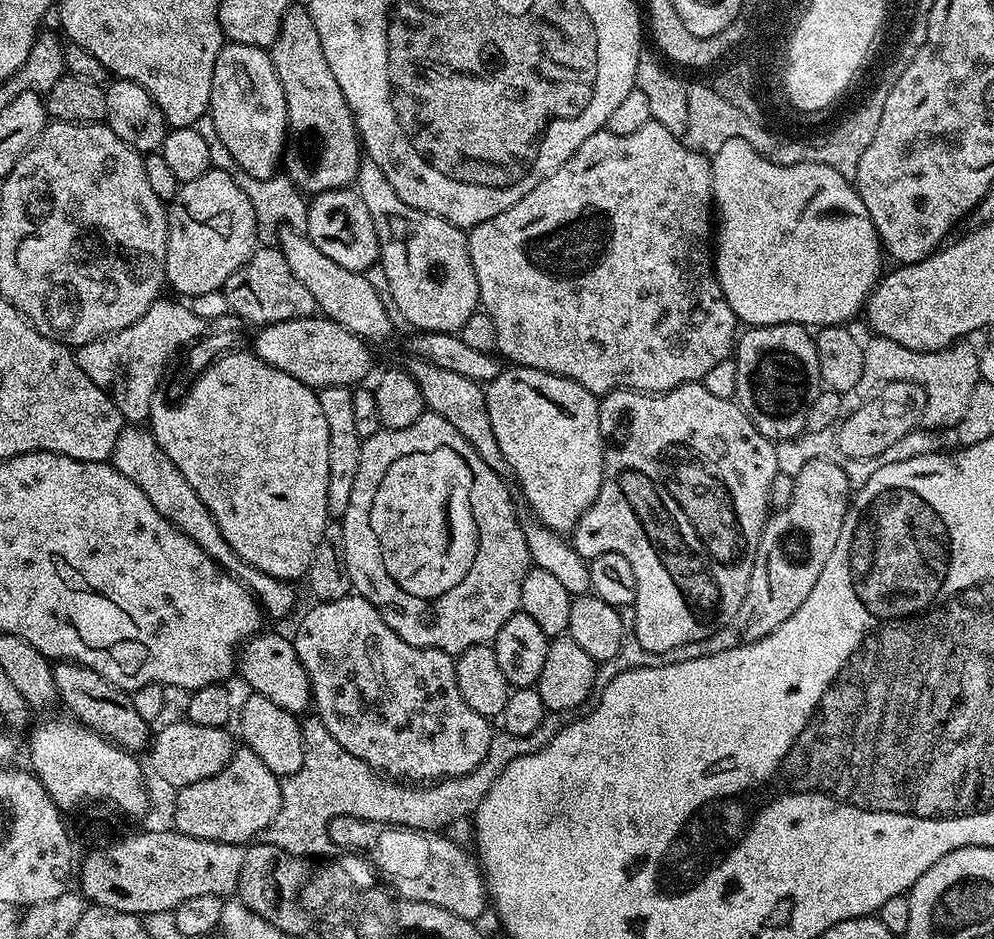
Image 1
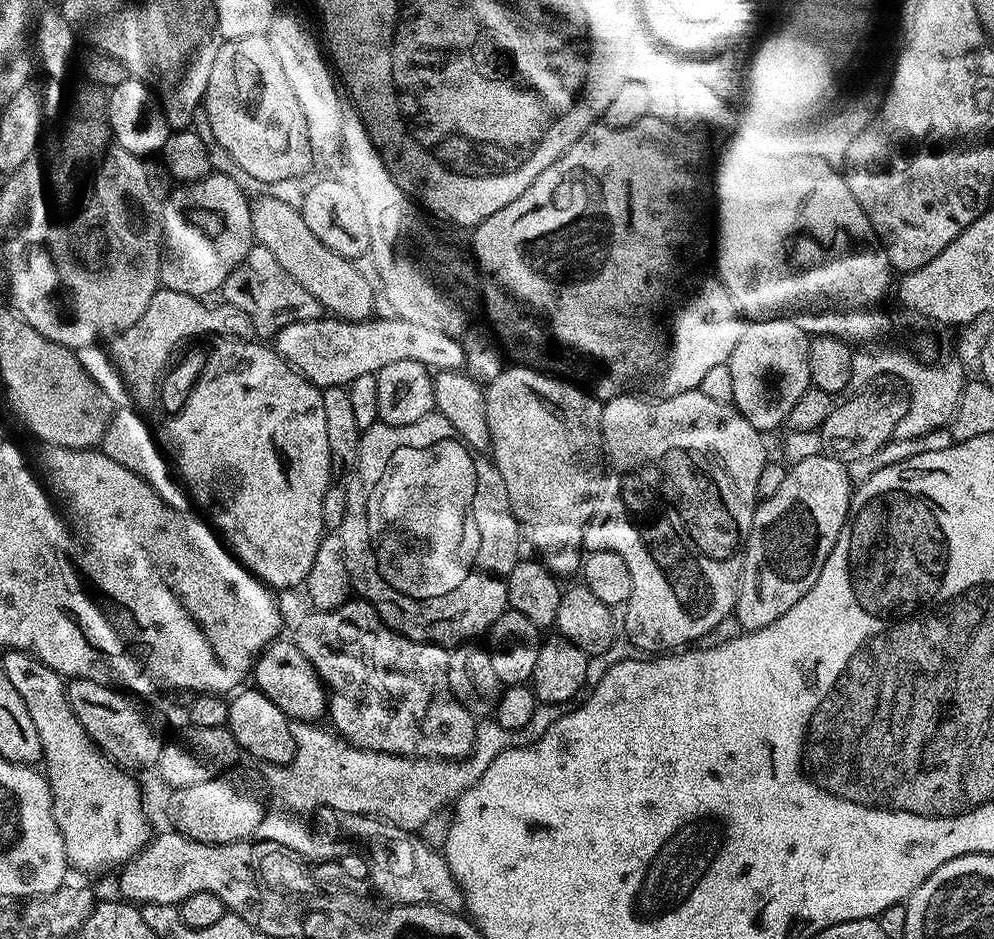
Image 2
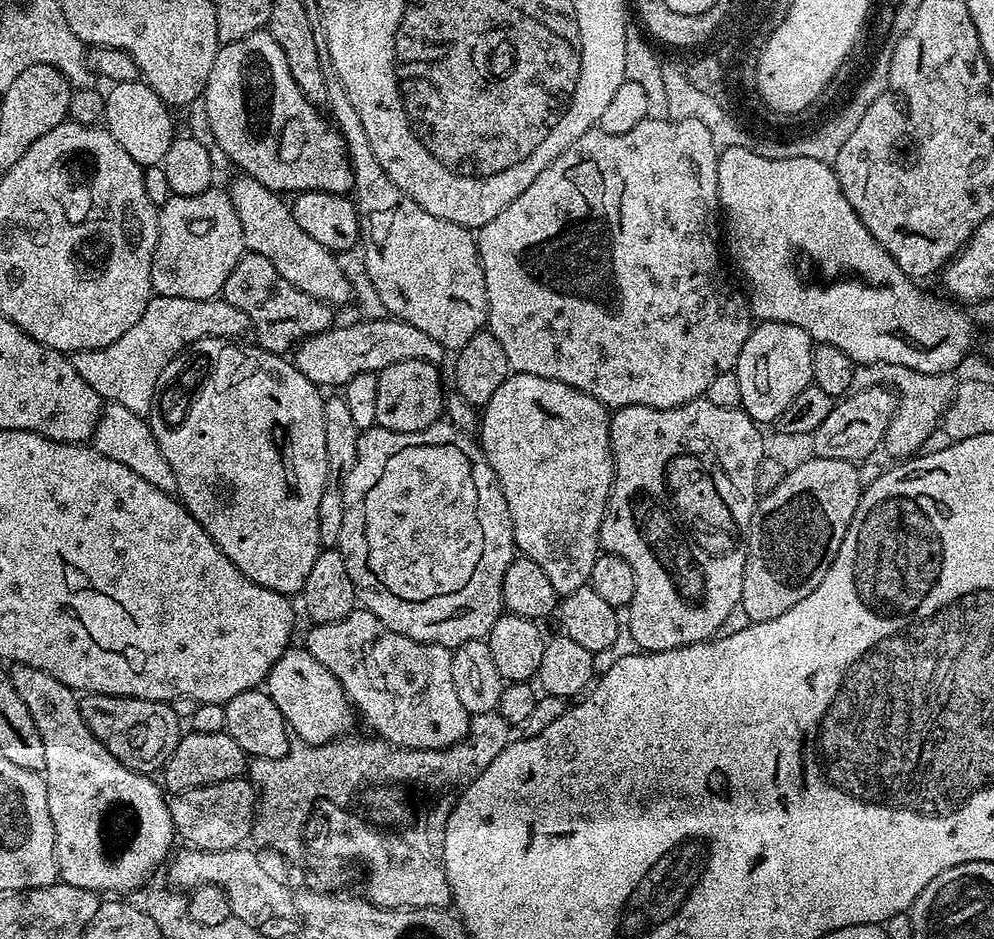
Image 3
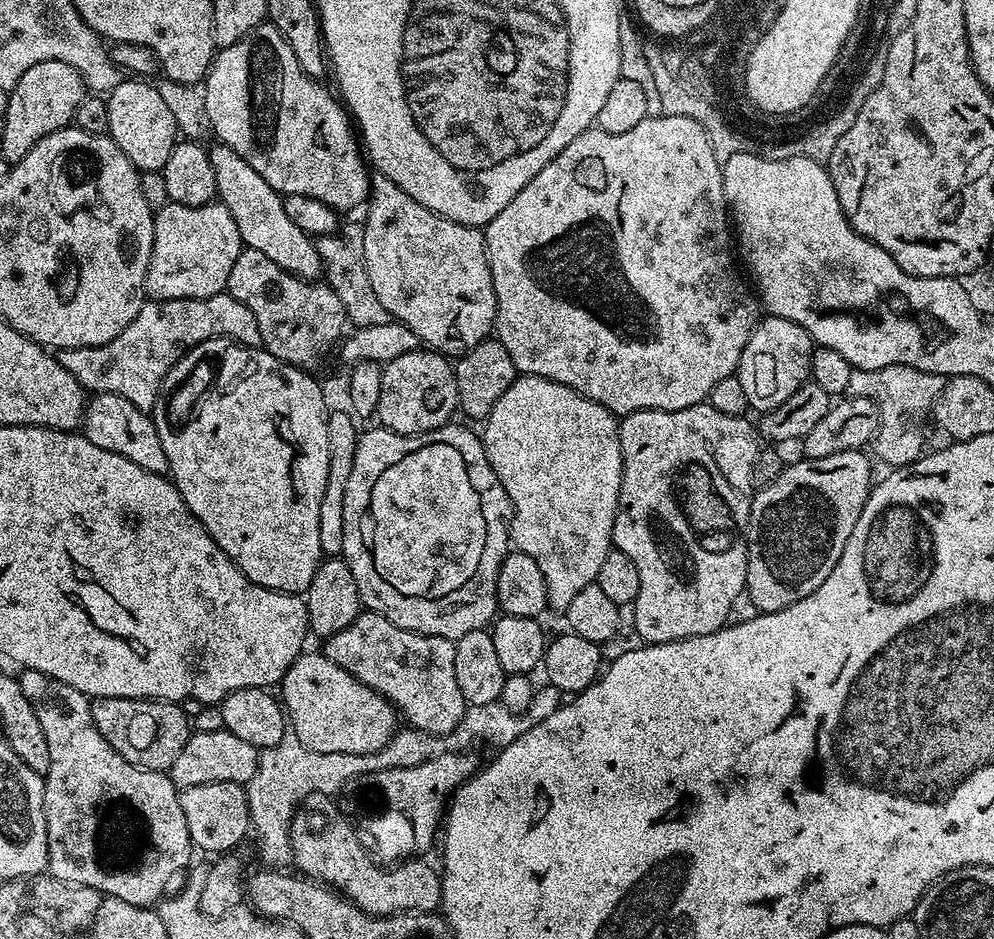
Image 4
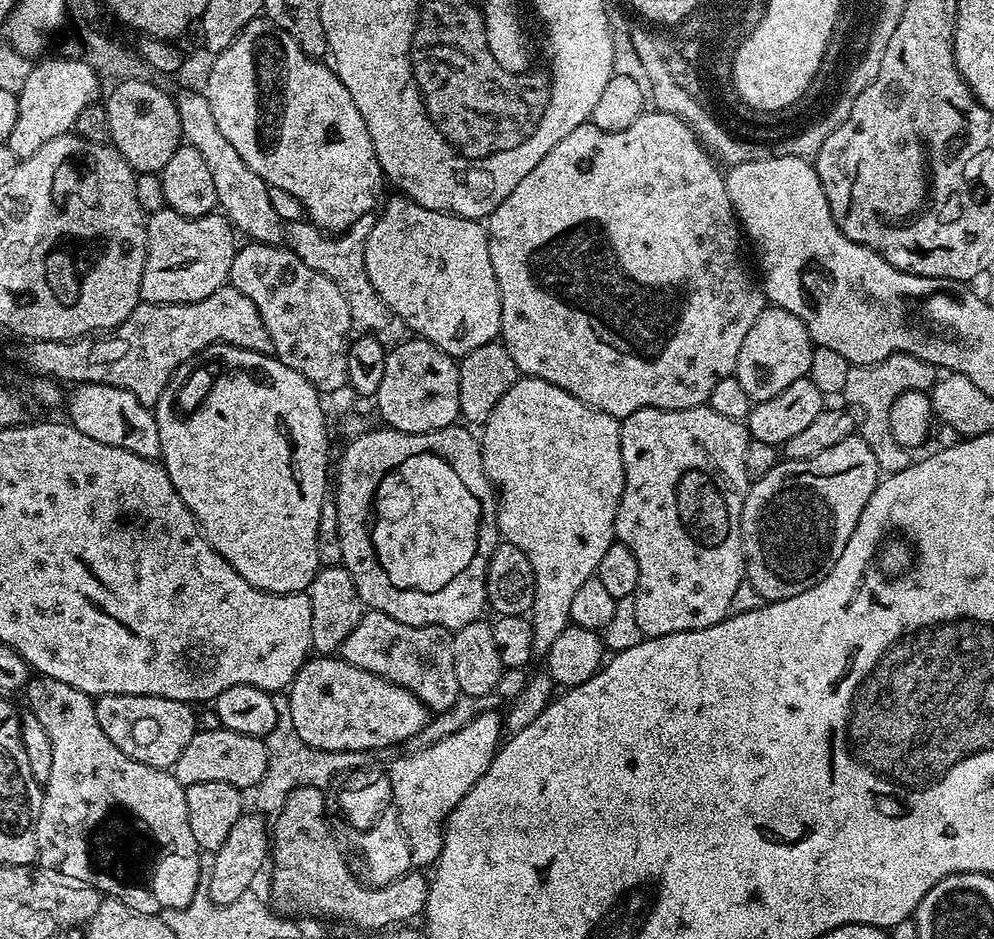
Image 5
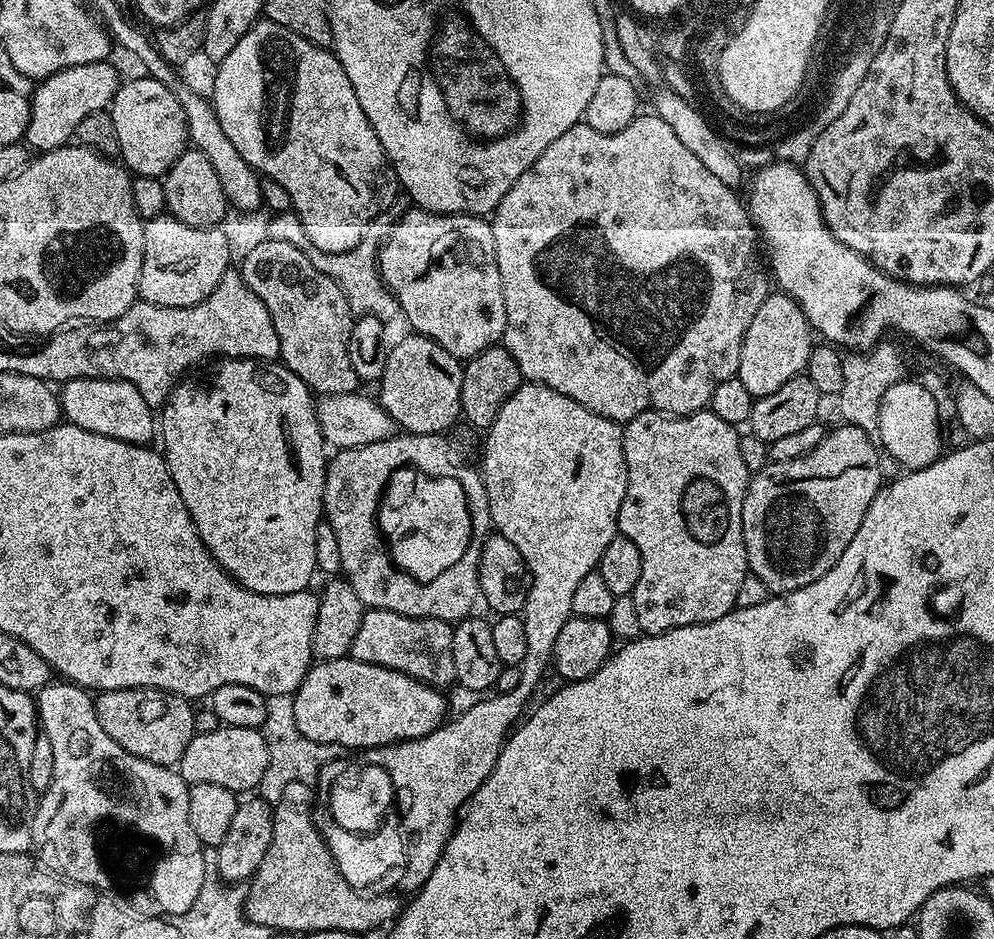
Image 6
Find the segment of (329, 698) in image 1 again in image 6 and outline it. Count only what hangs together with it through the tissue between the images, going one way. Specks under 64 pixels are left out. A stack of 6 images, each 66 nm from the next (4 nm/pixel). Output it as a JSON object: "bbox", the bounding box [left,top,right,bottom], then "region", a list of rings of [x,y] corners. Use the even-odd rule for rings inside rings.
{"bbox":[350,608,456,690],"region":[[[374,608],[365,611],[358,626],[358,634],[354,634],[354,646],[350,656],[351,659],[370,662],[374,666],[386,666],[390,670],[398,670],[410,678],[421,680],[423,684],[444,690],[456,678],[452,630],[453,625],[446,620],[414,618]]]}

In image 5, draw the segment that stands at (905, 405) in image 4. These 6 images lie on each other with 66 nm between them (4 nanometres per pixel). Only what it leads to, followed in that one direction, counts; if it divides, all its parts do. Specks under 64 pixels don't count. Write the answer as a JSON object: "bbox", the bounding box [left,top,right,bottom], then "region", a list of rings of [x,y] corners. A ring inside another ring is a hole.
{"bbox":[842,352,938,474],"region":[[[893,352],[892,356],[877,364],[857,364],[846,374],[846,386],[842,393],[858,413],[858,432],[864,437],[881,473],[891,474],[906,470],[914,463],[914,456],[909,449],[900,447],[890,430],[890,406],[904,392],[924,392],[931,389],[938,380],[938,369],[924,360],[910,354]]]}

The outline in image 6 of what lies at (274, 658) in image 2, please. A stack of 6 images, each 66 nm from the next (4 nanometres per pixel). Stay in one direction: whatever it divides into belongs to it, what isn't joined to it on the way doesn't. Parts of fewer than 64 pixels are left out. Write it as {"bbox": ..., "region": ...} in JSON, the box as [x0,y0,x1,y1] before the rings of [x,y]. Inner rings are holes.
{"bbox":[292,658,450,750],"region":[[[345,658],[343,660],[322,660],[313,663],[308,669],[308,673],[304,676],[304,681],[296,687],[296,691],[292,696],[294,702],[294,722],[298,726],[298,730],[302,730],[302,734],[306,734],[306,738],[310,738],[319,744],[335,744],[337,749],[344,748],[361,748],[367,750],[369,748],[380,748],[384,744],[397,744],[400,740],[417,740],[426,734],[430,734],[441,724],[445,723],[446,717],[450,712],[450,704],[446,699],[445,693],[439,688],[434,688],[430,684],[423,684],[421,680],[410,678],[406,674],[402,674],[398,670],[390,670],[386,666],[374,666],[370,662],[362,662]]]}

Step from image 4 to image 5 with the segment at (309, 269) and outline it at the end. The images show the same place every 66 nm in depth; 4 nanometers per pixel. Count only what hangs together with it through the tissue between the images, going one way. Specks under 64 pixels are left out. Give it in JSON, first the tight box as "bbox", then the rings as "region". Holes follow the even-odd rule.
{"bbox":[176,91,282,245],"region":[[[203,91],[184,92],[176,100],[176,109],[180,119],[180,135],[183,143],[189,148],[198,150],[202,154],[202,159],[206,162],[206,167],[210,170],[214,178],[214,190],[218,193],[218,208],[226,217],[229,224],[237,233],[245,232],[249,241],[257,244],[279,245],[282,240],[282,221],[278,214],[274,214],[274,206],[270,206],[270,194],[268,193],[268,183],[226,142],[222,130],[218,130],[218,121],[214,119],[214,114],[210,110],[210,102]]]}

